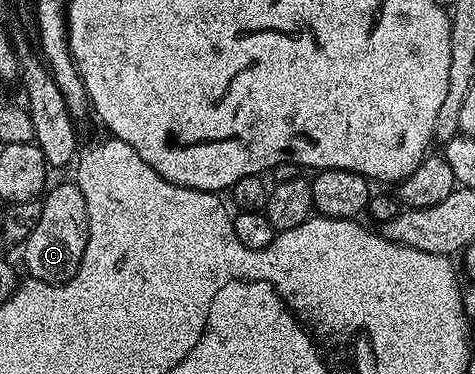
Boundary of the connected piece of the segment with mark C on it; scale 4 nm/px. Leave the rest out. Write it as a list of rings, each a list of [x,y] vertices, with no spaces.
[[[74,183],[54,185],[43,194],[42,219],[38,219],[38,224],[30,231],[22,250],[24,249],[24,265],[28,268],[27,276],[51,285],[62,285],[80,270],[82,255],[86,251],[88,200]]]

